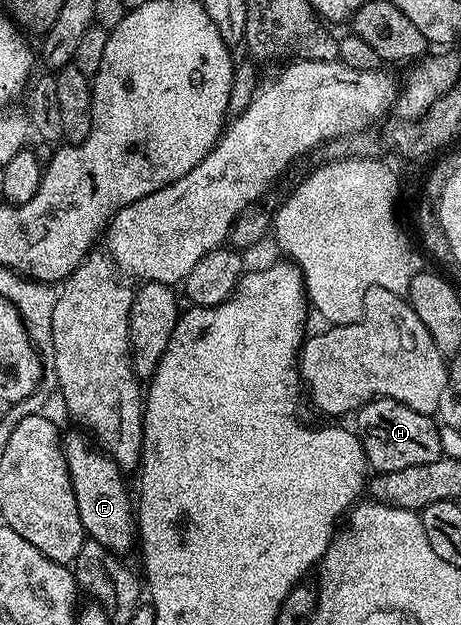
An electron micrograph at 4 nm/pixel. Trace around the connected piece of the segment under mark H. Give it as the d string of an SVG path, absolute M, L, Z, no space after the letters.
M381 398L372 400L358 409L356 419L358 419L358 432L362 435L362 448L366 451L366 460L374 467L375 473L399 472L408 466L424 466L428 462L436 462L443 457L439 425L434 425L435 421L431 417L420 414L400 402Z

